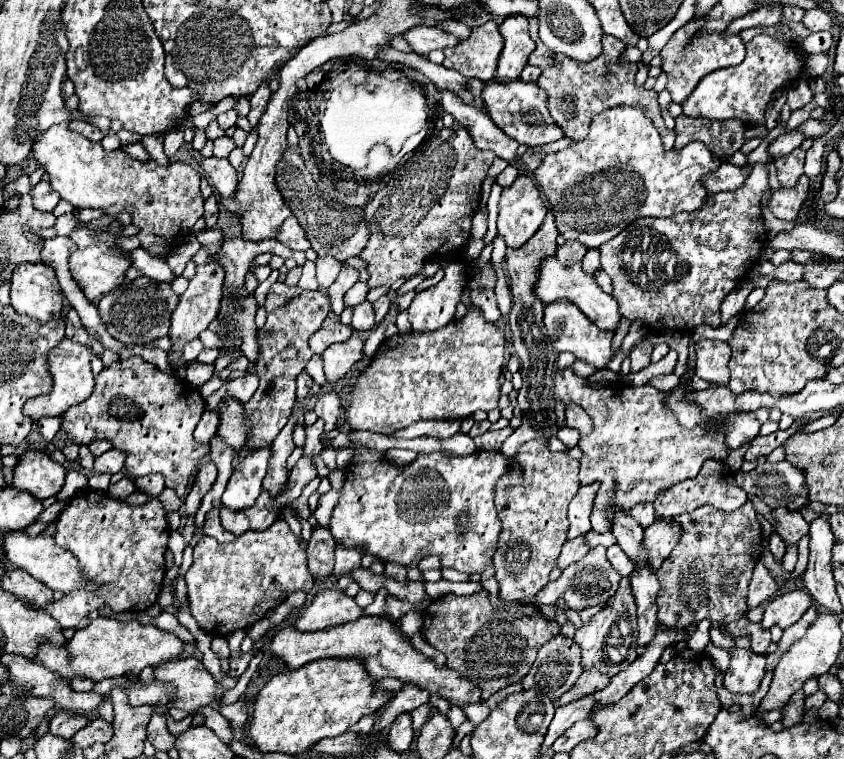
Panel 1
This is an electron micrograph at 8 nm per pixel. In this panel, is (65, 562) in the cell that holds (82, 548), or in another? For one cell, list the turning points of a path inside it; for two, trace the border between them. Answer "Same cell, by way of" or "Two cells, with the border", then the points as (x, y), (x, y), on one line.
Two cells, with the border (54, 537), (55, 543), (58, 546), (70, 549), (70, 552), (73, 552), (81, 566), (82, 576), (85, 576), (86, 580), (90, 580), (92, 584)

